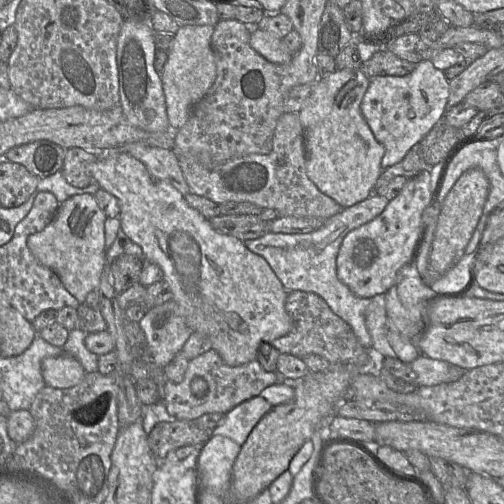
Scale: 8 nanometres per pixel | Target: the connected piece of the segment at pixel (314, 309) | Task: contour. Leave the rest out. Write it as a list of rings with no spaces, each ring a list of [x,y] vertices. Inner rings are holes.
[[[299,290],[288,291],[285,309],[291,317],[292,329],[271,343],[280,353],[301,359],[315,354],[324,357],[330,364],[347,364],[360,367],[360,370],[367,367],[367,350],[360,344],[351,327],[320,296]]]

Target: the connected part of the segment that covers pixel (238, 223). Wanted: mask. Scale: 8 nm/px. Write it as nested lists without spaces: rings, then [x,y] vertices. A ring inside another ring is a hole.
[[[254,214],[221,215],[209,221],[217,232],[236,237],[242,242],[260,238],[270,233],[271,228],[271,222],[264,221]]]

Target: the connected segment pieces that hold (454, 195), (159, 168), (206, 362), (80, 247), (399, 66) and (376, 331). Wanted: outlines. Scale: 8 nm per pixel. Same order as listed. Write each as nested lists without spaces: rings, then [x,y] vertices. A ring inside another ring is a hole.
[[[471,168],[464,172],[456,181],[443,203],[439,212],[434,238],[425,272],[424,281],[430,285],[443,276],[465,254],[473,232],[483,213],[483,208],[489,193],[489,182],[482,170]]]
[[[129,143],[118,149],[142,162],[154,178],[171,184],[182,195],[191,193],[172,149],[152,147],[142,143]]]
[[[214,349],[188,363],[182,382],[168,380],[164,388],[164,404],[169,419],[193,421],[204,414],[226,414],[244,401],[260,395],[267,387],[277,384],[278,372],[267,372],[257,359],[240,366],[228,366]]]
[[[75,195],[61,203],[53,220],[27,241],[38,262],[53,270],[79,303],[84,303],[88,293],[98,289],[100,284],[106,263],[106,219],[94,195]]]
[[[380,49],[363,63],[362,72],[368,78],[377,76],[406,76],[415,64],[403,60],[387,49]]]
[[[385,294],[369,298],[365,313],[365,324],[370,334],[372,347],[385,357],[397,358],[386,336]]]

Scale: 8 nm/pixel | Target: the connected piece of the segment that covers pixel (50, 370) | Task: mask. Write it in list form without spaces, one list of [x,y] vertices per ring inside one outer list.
[[[67,353],[43,359],[41,372],[46,385],[58,389],[73,387],[86,375],[81,363]]]

